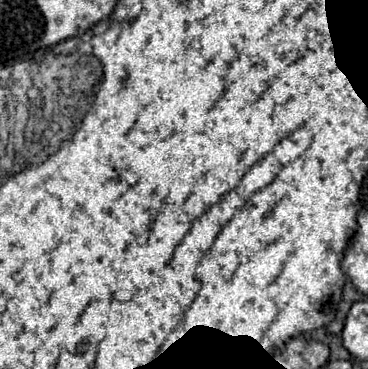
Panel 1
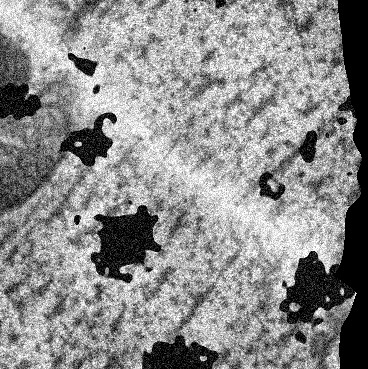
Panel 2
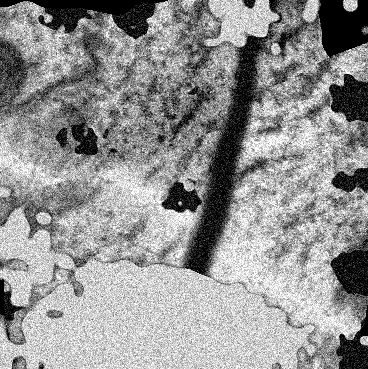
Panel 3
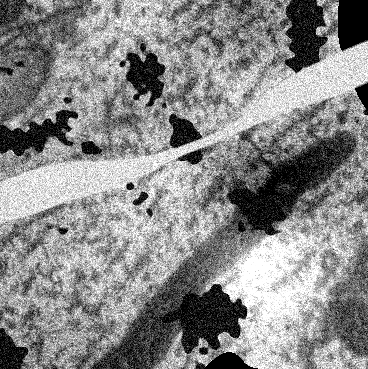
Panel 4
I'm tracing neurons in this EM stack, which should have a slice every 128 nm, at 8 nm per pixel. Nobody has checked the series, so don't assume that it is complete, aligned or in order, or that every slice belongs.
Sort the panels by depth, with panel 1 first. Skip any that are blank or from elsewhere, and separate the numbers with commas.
1, 3, 2, 4

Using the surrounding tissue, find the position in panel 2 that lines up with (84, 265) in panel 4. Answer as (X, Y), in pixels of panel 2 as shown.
(89, 291)

